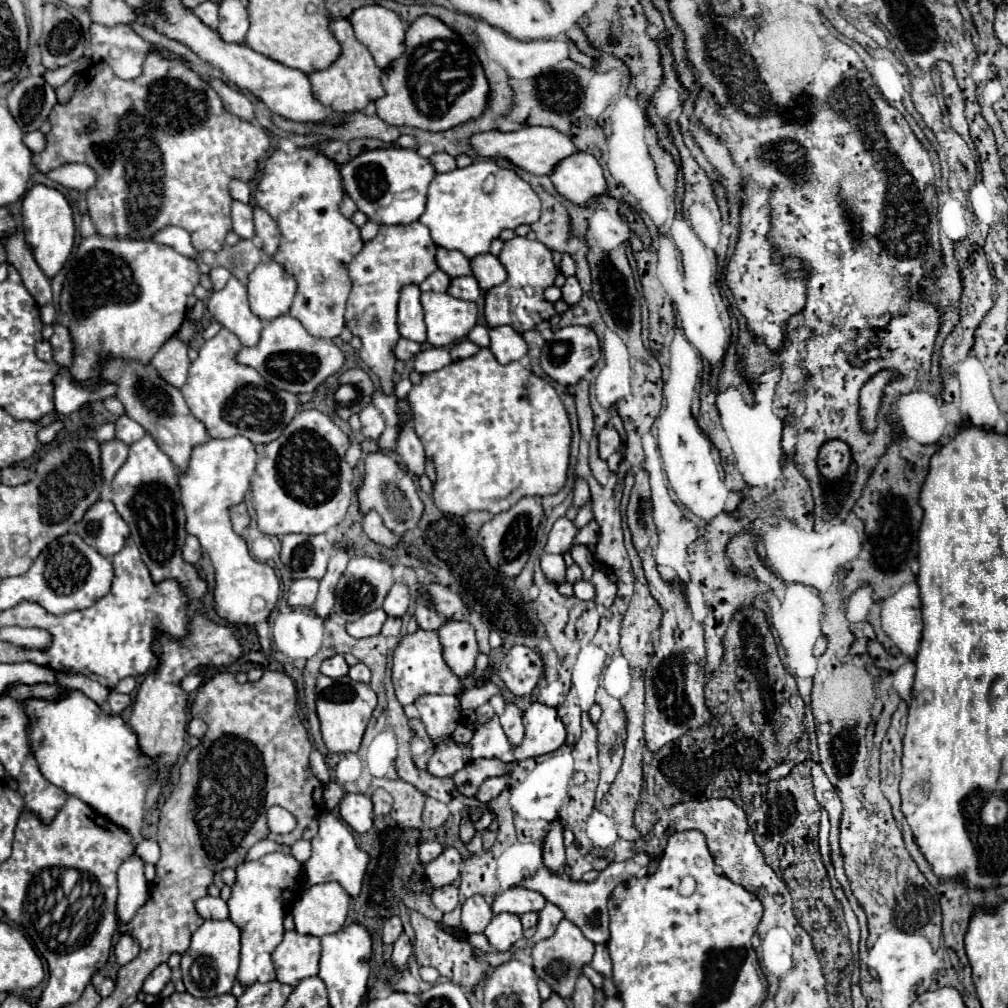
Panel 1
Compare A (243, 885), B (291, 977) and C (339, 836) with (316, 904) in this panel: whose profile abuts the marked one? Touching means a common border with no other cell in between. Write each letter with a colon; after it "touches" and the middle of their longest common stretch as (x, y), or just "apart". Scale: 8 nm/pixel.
A: touches (298, 899)
B: touches (307, 934)
C: touches (333, 881)

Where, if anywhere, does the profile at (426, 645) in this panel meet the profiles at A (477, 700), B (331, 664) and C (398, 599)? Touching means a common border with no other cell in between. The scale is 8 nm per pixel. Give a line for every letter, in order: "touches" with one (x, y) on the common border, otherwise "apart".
A: touches (471, 688)
B: apart
C: apart

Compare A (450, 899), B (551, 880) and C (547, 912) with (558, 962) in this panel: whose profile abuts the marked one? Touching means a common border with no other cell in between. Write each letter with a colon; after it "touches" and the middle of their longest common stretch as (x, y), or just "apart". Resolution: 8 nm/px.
A: apart
B: touches (580, 930)
C: touches (551, 934)

